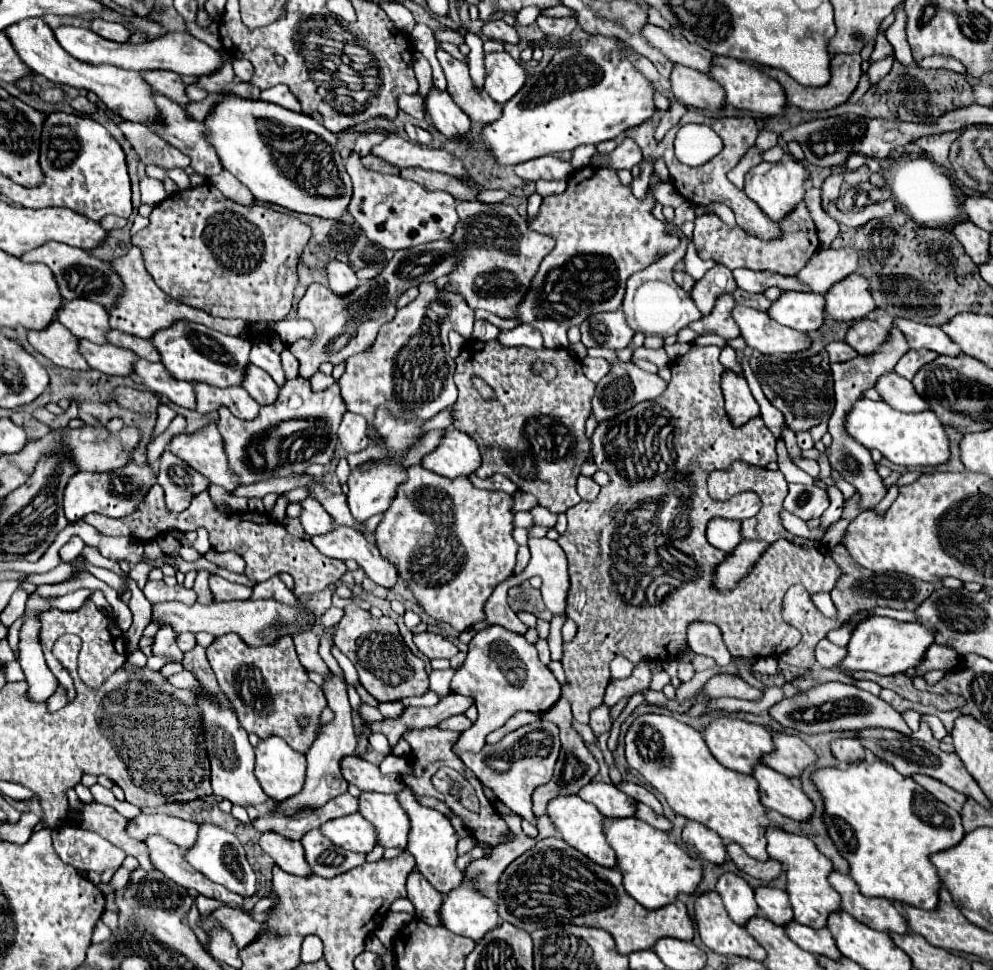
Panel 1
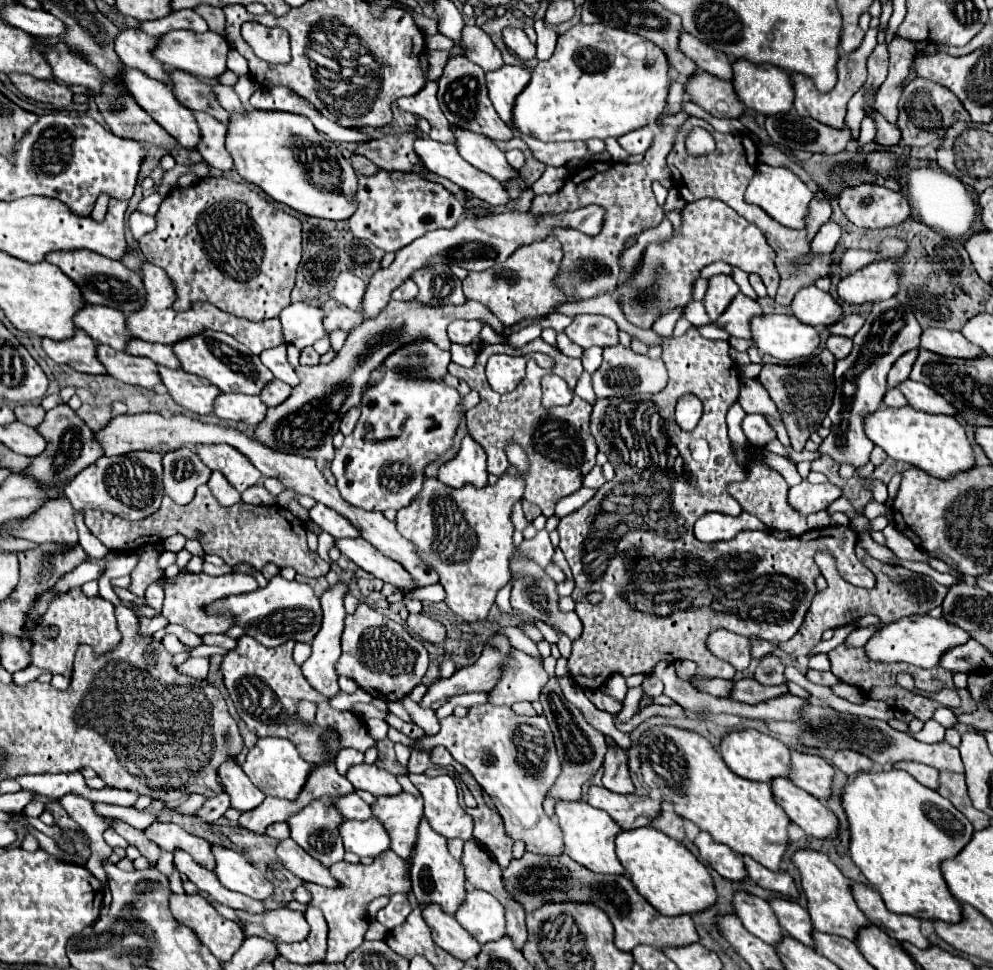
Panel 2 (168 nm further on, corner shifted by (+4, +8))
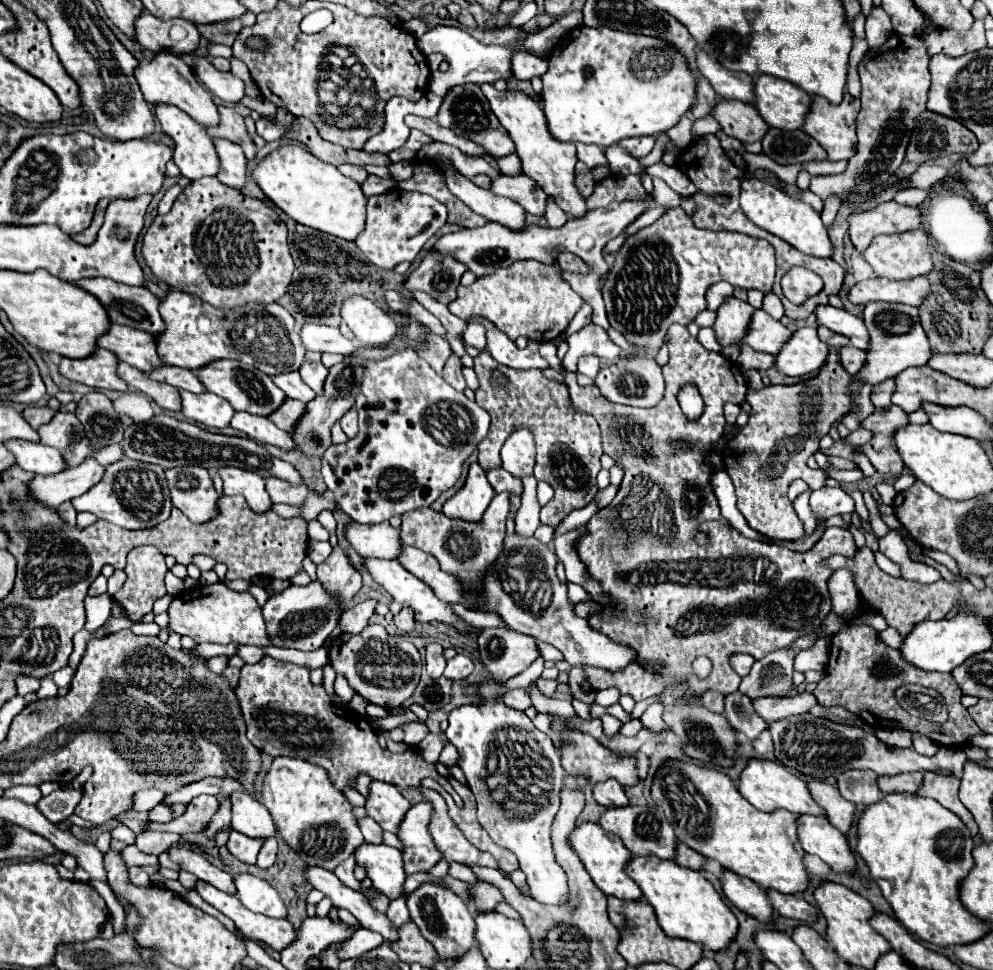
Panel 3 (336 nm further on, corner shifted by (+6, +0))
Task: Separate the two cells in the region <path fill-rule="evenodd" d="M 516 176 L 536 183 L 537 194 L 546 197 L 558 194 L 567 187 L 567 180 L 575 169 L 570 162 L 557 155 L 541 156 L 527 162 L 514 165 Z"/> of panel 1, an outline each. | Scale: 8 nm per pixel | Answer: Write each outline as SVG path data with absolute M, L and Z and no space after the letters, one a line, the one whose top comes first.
M557 155L541 156L514 165L513 170L516 176L534 183L538 180L568 180L575 171L570 162L562 160Z
M538 180L536 181L537 194L546 197L558 194L567 187L567 180Z

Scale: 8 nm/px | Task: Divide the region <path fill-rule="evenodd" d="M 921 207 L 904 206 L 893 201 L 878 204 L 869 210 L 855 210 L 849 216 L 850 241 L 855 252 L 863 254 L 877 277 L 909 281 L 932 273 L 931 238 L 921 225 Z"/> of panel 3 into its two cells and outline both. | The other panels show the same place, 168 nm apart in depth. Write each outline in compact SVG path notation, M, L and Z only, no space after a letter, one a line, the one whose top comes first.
M893 201L869 210L855 210L849 216L850 241L855 252L863 254L878 235L888 235L921 228L921 207L904 206Z
M923 227L897 234L878 235L872 239L863 257L877 277L891 280L909 281L912 278L928 275L933 270L931 238Z

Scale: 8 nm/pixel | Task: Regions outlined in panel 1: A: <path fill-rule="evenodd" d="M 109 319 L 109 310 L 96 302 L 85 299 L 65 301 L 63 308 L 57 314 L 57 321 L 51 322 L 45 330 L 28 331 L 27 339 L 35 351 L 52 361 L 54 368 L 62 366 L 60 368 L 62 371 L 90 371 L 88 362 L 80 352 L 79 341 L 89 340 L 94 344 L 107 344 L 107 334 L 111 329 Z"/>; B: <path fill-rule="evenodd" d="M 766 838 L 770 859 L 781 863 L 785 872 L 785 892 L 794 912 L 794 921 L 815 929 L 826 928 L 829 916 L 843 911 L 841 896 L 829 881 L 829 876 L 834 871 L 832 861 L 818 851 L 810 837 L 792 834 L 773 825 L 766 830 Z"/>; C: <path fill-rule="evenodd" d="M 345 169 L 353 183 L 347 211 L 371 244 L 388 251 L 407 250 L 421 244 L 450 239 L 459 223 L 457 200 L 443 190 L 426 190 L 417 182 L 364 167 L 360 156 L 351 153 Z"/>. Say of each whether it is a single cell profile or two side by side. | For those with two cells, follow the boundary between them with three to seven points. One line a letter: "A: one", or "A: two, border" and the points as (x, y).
A: two, border (57, 321), (68, 329), (79, 340)
B: one
C: one

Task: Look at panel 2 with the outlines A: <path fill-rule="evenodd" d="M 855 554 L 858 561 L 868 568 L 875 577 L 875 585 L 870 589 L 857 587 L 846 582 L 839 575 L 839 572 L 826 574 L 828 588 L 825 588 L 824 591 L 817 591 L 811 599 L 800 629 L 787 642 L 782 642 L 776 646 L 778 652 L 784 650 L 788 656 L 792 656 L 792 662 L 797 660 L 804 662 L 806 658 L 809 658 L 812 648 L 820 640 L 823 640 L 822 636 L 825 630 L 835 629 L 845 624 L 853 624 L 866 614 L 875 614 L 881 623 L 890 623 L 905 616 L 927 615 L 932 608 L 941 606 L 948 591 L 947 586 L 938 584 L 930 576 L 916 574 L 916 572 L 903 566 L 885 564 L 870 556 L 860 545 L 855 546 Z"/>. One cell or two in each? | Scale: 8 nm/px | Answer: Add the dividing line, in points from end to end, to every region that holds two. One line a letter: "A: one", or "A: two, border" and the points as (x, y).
A: one

